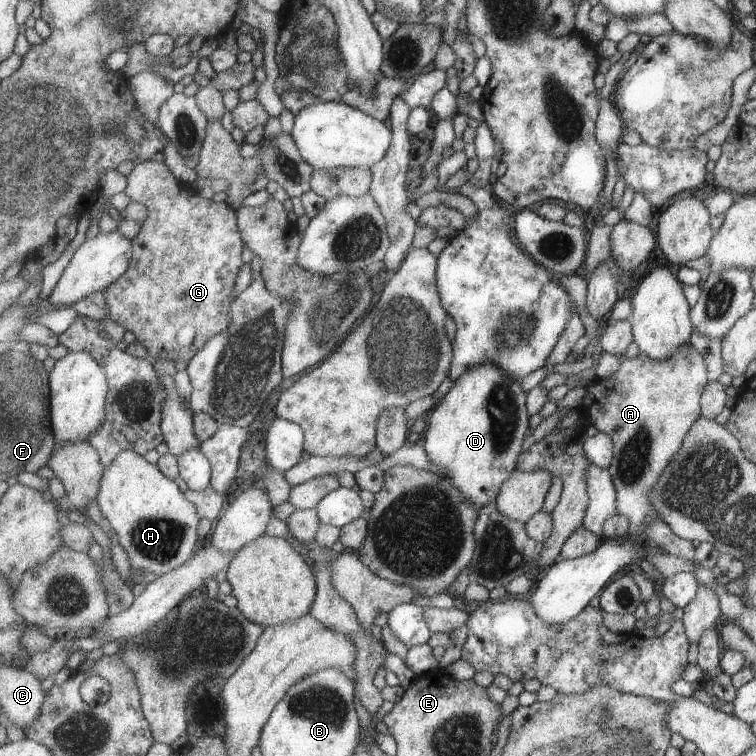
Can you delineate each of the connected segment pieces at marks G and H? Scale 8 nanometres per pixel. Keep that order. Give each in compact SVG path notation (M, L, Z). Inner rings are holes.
M136 162L133 170L128 176L128 187L125 189L125 194L131 201L140 202L148 206L149 216L144 220L141 232L132 240L133 242L133 266L127 270L127 274L123 278L119 278L117 282L110 284L104 292L106 301L108 302L110 318L113 322L123 326L124 330L130 330L135 335L135 340L141 342L147 350L149 350L149 358L156 361L163 359L166 361L189 363L193 360L193 356L199 353L207 346L207 342L215 338L217 334L225 332L229 328L229 324L233 322L232 310L233 302L238 296L233 294L235 288L235 280L239 276L241 266L243 266L243 250L246 244L241 236L240 227L238 226L238 216L236 209L226 202L217 203L212 199L201 198L197 193L192 192L190 187L183 185L178 178L171 172L171 169L165 162Z
M125 450L111 466L104 468L96 502L115 530L131 566L145 570L148 578L160 577L179 568L199 550L201 538L197 530L202 518L197 506L157 464L150 464L133 450Z

